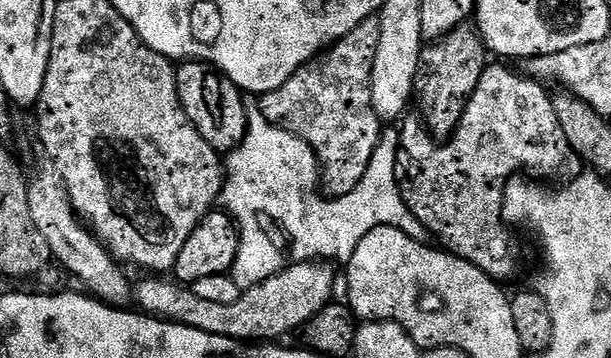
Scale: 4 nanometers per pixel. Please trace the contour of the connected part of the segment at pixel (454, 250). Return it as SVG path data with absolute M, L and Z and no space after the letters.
M494 64L487 65L486 71L484 71L482 74L480 84L476 88L476 92L472 92L472 96L464 108L462 119L448 140L443 141L441 144L436 144L434 135L426 129L425 125L423 125L423 123L419 121L417 117L414 117L415 119L407 117L405 121L401 123L403 126L400 126L400 149L398 151L398 162L394 165L394 175L398 181L398 191L400 192L400 196L404 200L406 207L408 207L412 212L414 221L419 222L420 224L424 224L427 235L429 235L431 239L435 238L433 241L437 243L441 249L449 253L456 254L459 258L468 260L472 264L476 264L476 268L480 268L489 276L489 278L503 280L502 278L512 277L513 274L518 270L518 242L513 238L512 235L510 235L513 234L511 227L507 226L506 223L502 221L502 200L504 197L504 191L508 185L507 180L510 180L505 180L505 178L512 177L513 174L517 172L517 170L522 170L525 168L525 166L527 166L527 168L530 169L536 177L538 177L535 179L550 180L546 178L552 177L553 174L556 173L557 170L565 164L566 157L571 157L572 151L570 149L570 145L568 144L568 140L564 136L564 128L560 128L560 124L557 122L557 120L552 121L551 115L548 113L553 111L554 108L554 99L552 97L551 91L546 91L549 89L547 89L543 83L529 76L523 76L521 73L519 73L520 75L513 74L513 72L510 71L508 67L506 67L509 65L498 65L502 66L494 66Z

